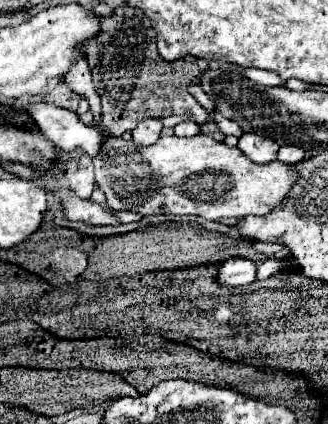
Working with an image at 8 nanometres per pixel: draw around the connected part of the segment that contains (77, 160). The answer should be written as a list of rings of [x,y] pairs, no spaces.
[[[81,149],[70,152],[69,158],[69,168],[64,177],[60,181],[48,181],[48,185],[68,185],[80,197],[90,197],[94,191],[92,159]]]

